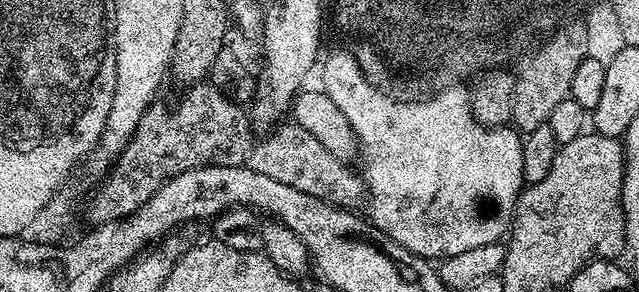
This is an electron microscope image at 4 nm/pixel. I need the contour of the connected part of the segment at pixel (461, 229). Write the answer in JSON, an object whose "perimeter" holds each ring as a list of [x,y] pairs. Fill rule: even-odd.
{"perimeter":[[[335,51],[328,57],[320,85],[332,103],[340,107],[344,119],[354,126],[361,160],[366,160],[364,177],[368,182],[368,197],[371,202],[374,200],[368,214],[370,224],[381,233],[387,233],[400,247],[427,259],[460,255],[460,251],[469,251],[472,247],[501,242],[513,222],[514,205],[524,188],[523,138],[510,127],[478,129],[470,120],[466,97],[460,92],[447,93],[430,105],[391,105],[366,88],[353,61],[339,57]]]}

